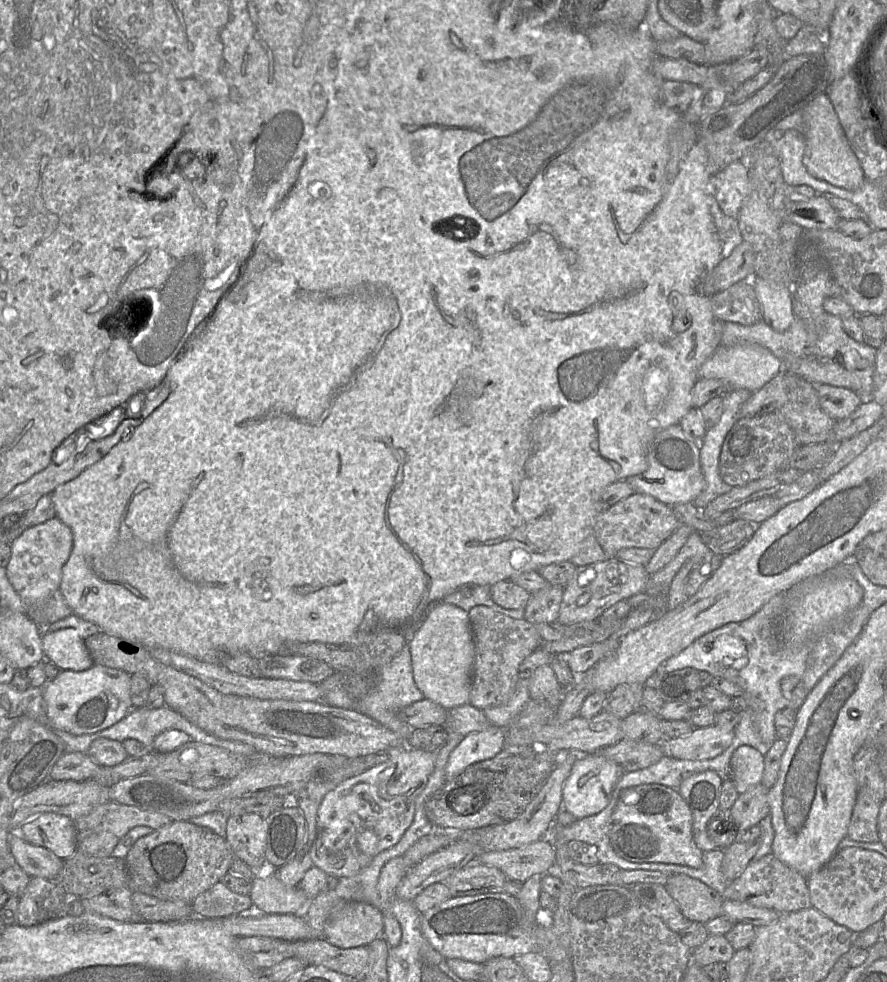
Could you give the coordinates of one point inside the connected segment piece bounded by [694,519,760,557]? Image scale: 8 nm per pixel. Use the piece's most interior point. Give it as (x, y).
(727, 539)

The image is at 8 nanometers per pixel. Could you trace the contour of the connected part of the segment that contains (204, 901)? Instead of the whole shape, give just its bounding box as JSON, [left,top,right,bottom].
[192,881,253,918]

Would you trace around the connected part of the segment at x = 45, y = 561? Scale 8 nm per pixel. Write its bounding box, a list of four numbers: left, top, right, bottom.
[6,517,73,605]

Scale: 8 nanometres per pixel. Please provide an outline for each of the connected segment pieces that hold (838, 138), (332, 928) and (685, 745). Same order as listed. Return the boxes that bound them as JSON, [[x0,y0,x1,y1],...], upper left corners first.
[[798,93,865,190],[323,901,383,949],[660,725,734,760]]

